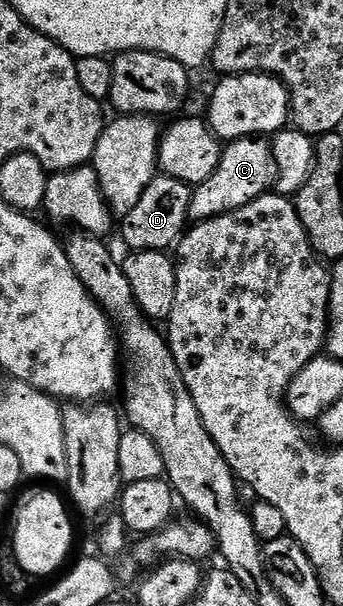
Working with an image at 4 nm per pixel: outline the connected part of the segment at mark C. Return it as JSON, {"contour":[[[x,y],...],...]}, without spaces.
{"contour":[[[242,137],[223,145],[221,163],[217,171],[205,179],[205,183],[194,186],[189,207],[189,218],[198,223],[220,217],[226,213],[245,207],[245,203],[253,203],[258,197],[276,188],[279,180],[277,159],[273,159],[270,140],[263,137]]]}

